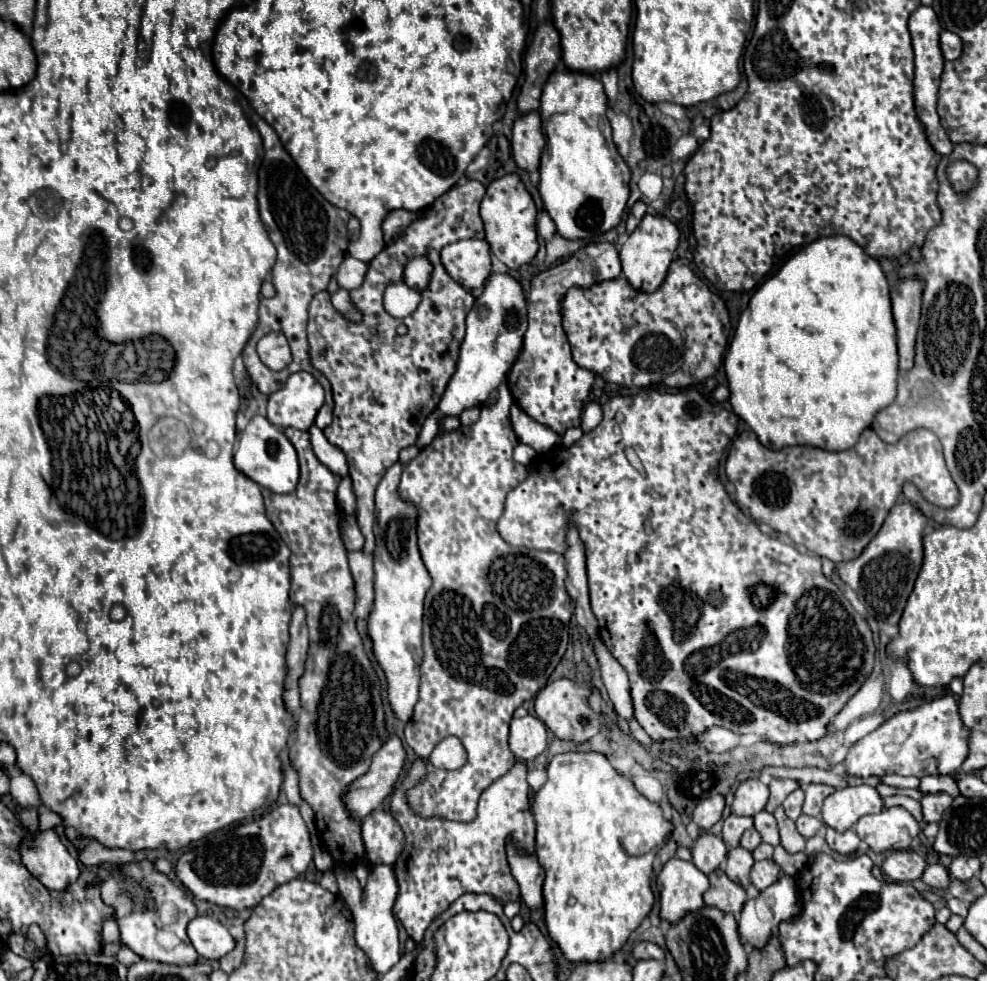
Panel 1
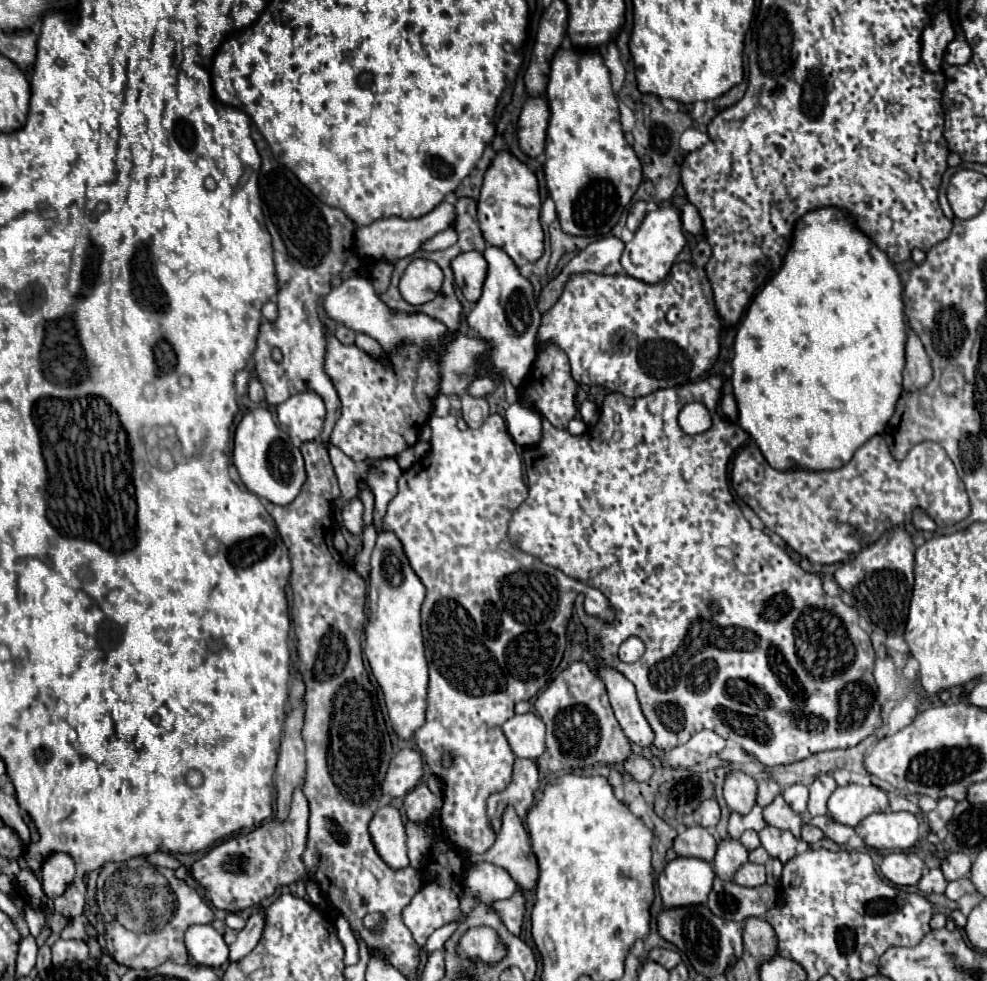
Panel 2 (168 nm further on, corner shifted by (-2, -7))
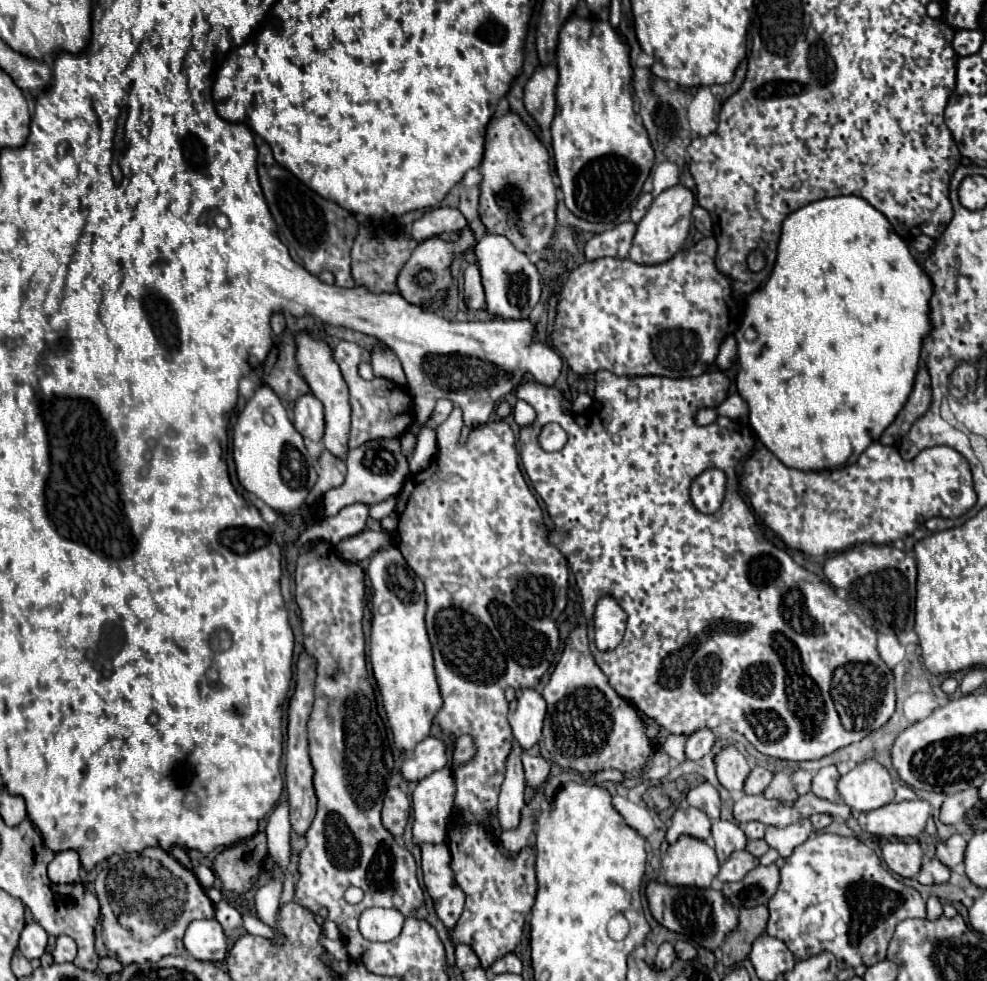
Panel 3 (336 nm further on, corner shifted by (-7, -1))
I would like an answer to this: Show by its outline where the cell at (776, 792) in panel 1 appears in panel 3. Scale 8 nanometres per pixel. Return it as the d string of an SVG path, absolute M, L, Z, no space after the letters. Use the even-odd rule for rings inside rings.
M755 766L745 782L745 792L747 794L763 794L763 790L771 784L771 778L773 778L773 772L767 770L767 768L761 768L761 766Z

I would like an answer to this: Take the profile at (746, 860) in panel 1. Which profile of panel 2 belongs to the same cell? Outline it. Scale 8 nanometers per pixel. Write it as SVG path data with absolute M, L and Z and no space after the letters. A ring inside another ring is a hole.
M726 838L718 842L718 850L712 864L720 880L732 880L734 872L746 862L748 862L748 850L738 840Z

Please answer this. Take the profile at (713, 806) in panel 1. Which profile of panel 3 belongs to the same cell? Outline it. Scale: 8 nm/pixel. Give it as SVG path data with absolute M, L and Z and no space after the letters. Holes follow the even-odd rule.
M703 782L703 784L695 786L693 790L689 790L687 802L689 802L689 806L703 810L709 818L713 818L713 820L719 818L721 798L719 798L719 792L709 782Z

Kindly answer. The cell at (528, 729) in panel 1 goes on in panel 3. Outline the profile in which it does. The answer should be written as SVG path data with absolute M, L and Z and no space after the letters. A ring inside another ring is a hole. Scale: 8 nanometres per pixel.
M529 688L517 690L517 700L511 704L509 710L509 724L515 740L521 744L523 750L529 750L541 742L543 720L545 720L543 696Z

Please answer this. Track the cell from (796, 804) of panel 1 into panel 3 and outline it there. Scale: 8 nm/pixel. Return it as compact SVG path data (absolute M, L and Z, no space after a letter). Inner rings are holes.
M797 770L797 772L795 772L795 776L793 776L793 786L795 786L795 790L797 790L799 796L811 792L811 778L813 778L813 774L807 772L807 770Z

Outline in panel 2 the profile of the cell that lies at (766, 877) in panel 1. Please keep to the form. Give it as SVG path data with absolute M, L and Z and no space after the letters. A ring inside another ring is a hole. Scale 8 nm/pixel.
M746 862L746 864L742 864L742 868L738 868L732 882L740 884L740 886L750 886L750 888L752 886L762 886L766 882L766 870L760 864Z

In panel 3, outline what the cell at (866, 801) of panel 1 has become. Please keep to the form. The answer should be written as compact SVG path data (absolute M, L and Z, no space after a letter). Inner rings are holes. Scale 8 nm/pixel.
M875 760L857 764L837 786L843 802L855 812L869 812L893 802L893 778Z

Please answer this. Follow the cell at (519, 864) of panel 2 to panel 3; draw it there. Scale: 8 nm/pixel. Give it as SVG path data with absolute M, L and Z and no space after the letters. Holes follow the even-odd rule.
M515 742L507 758L507 774L499 794L499 824L503 830L515 830L525 808L525 776L521 766L521 746Z

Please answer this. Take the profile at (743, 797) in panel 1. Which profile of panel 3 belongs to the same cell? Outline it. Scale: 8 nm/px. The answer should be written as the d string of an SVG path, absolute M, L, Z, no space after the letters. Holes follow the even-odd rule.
M725 746L717 756L715 756L715 764L717 764L717 778L719 782L729 790L729 792L743 792L745 780L751 772L749 762L745 760L745 756L735 748L735 746Z

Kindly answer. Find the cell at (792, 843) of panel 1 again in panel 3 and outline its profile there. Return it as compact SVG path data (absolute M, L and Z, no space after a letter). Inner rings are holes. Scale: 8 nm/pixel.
M777 772L773 782L767 786L767 790L763 794L765 794L765 798L775 798L779 802L789 802L789 804L799 798L795 794L795 788L793 788L793 784L791 784L791 780L787 778L785 772Z

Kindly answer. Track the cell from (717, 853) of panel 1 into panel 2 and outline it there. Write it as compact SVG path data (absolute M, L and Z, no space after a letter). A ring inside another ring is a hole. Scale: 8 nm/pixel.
M694 824L694 826L688 826L686 830L682 830L674 838L672 848L678 856L696 856L696 858L712 862L714 854L716 854L716 840L708 834L706 828Z

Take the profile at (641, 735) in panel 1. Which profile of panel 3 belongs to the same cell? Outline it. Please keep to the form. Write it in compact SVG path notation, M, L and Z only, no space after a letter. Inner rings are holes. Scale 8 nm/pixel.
M697 730L685 742L685 756L689 760L701 760L711 752L715 740L717 740L717 734L713 730Z

